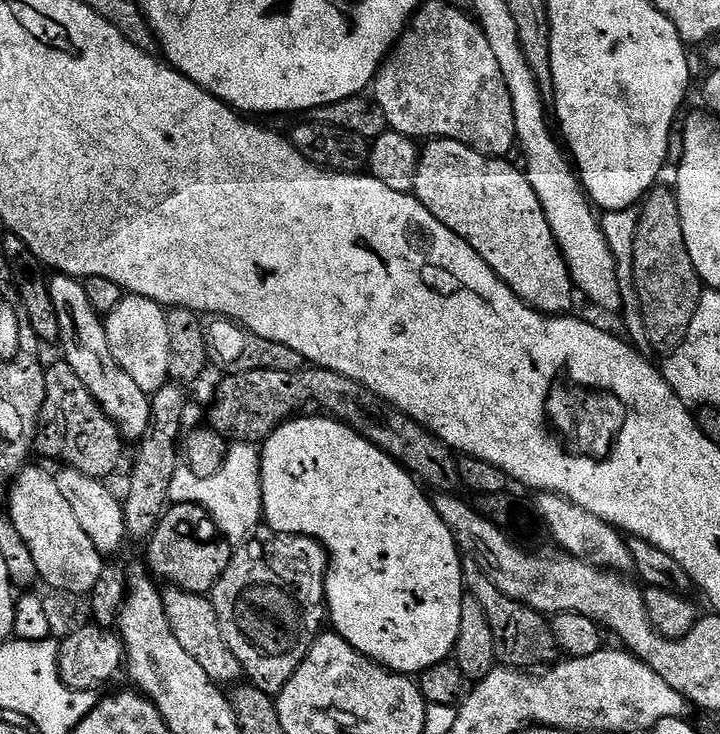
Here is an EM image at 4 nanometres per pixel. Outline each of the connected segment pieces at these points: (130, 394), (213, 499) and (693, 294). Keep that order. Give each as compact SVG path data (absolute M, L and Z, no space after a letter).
M56 274L48 281L50 302L54 302L54 310L58 314L59 347L64 347L62 359L68 363L70 370L82 378L82 386L94 394L94 402L102 406L102 410L116 424L121 436L128 442L139 442L146 434L152 417L152 402L149 393L143 392L134 378L118 366L114 354L110 354L110 342L106 342L106 330L101 313L90 306L90 298L86 298L83 283L77 277Z
M233 443L226 454L226 462L222 462L222 470L210 478L198 478L198 474L188 467L178 466L174 478L170 478L168 498L172 504L201 504L210 518L214 518L229 544L243 545L249 539L247 536L262 524L264 499L260 481L260 448L255 444Z
M671 187L653 188L639 209L634 238L634 286L638 290L649 349L667 354L682 346L694 310L698 310L702 281L694 270L694 262L690 262L690 250L686 250L682 214Z

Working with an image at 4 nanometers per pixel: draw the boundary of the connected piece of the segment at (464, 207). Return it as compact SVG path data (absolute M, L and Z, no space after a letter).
M430 140L423 145L416 165L416 199L458 238L462 238L526 302L545 316L569 311L574 297L572 275L566 266L534 194L519 167L499 156L483 156L478 150L453 140Z

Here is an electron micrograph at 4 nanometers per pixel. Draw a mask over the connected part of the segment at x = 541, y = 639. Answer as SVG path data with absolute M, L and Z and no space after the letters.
M465 559L463 566L467 595L478 598L482 611L486 613L486 618L490 621L497 661L503 667L521 670L540 670L557 663L561 651L554 638L554 630L549 617L543 612L502 594L502 590L498 590L498 586L494 586L494 582L490 582L490 578L482 574L482 566L478 566L478 562Z

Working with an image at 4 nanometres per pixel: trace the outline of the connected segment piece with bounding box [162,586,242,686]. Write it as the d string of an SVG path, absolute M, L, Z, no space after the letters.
M171 586L163 589L164 609L170 621L170 630L174 630L174 638L186 649L186 654L210 674L210 678L221 686L232 686L241 679L242 669L238 658L226 646L226 638L222 638L222 626L218 626L218 614L214 610L211 599L207 595L199 596L181 588Z

